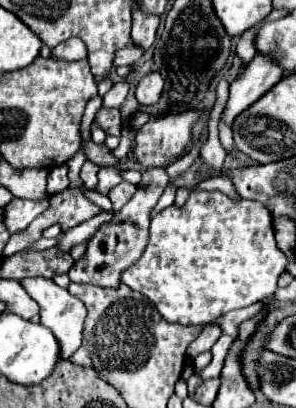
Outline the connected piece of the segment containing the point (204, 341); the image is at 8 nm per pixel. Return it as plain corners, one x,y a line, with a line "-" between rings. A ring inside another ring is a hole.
204,325
202,333
198,335
198,339
188,347
188,357
194,359
196,355
200,355
204,351
210,351
220,335
222,335
222,329
218,325

